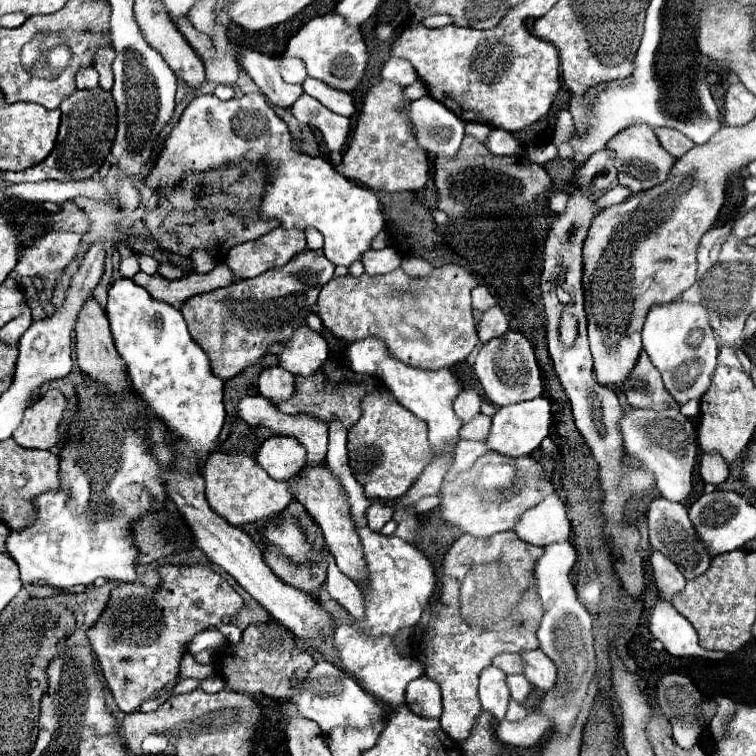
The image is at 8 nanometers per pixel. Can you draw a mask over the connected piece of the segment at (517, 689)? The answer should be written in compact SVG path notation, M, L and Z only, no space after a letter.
M508 675L506 677L506 683L510 687L510 693L512 693L512 699L518 701L518 703L524 703L532 685L526 681L524 675Z

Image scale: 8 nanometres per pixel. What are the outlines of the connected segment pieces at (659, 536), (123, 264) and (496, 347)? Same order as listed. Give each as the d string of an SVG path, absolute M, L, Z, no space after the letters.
M654 499L648 505L648 529L650 529L650 543L654 549L662 551L666 557L670 557L678 569L682 571L682 575L690 581L698 575L702 575L708 565L710 565L710 555L706 553L704 545L698 541L696 531L688 519L688 509L682 503L672 503L668 499Z
M130 253L126 259L122 259L120 261L120 273L122 273L122 277L128 277L128 279L132 279L138 271L140 271L140 267L138 267L138 261L136 261L136 255L134 253Z
M508 331L506 335L484 343L480 355L476 357L474 375L482 385L484 397L498 407L530 401L534 397L540 397L542 393L542 377L534 357L534 349L530 341L516 331Z

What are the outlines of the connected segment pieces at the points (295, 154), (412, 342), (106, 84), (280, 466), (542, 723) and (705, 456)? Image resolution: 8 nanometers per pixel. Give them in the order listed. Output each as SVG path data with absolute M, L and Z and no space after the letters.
M260 93L228 101L220 101L216 95L194 97L168 139L164 139L164 149L142 183L156 193L174 193L188 173L206 173L240 161L262 161L266 167L258 217L264 221L278 219L284 229L306 231L312 227L320 231L324 235L324 255L334 265L348 267L358 261L370 249L374 235L384 229L376 193L338 175L326 159L296 151L288 125Z
M446 265L436 269L430 277L408 277L400 267L388 275L344 275L332 277L320 291L318 297L318 317L324 327L332 331L334 337L352 343L366 337L378 337L386 343L390 355L410 367L422 367L428 371L446 369L458 361L464 361L474 349L478 335L472 317L470 289L478 285L476 279L458 265Z
M100 47L96 51L94 67L100 73L100 87L106 89L106 91L110 91L112 89L112 83L114 83L114 77L112 77L112 61L114 61L112 47Z
M268 437L258 455L256 461L268 471L268 475L276 481L284 481L292 477L296 471L300 471L306 463L307 453L301 443L294 437Z
M532 713L524 721L518 721L518 723L510 723L504 719L498 725L498 739L516 747L534 749L538 747L548 727L550 727L550 719L544 717L542 713Z
M702 453L702 469L704 469L704 481L712 485L718 485L728 477L728 465L718 453Z

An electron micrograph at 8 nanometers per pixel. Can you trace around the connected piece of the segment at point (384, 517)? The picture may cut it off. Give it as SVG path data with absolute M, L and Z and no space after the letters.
M374 501L368 509L366 509L366 519L368 519L368 527L372 531L380 531L384 527L384 523L388 523L392 519L392 513L394 509L386 503L380 503L380 501Z

